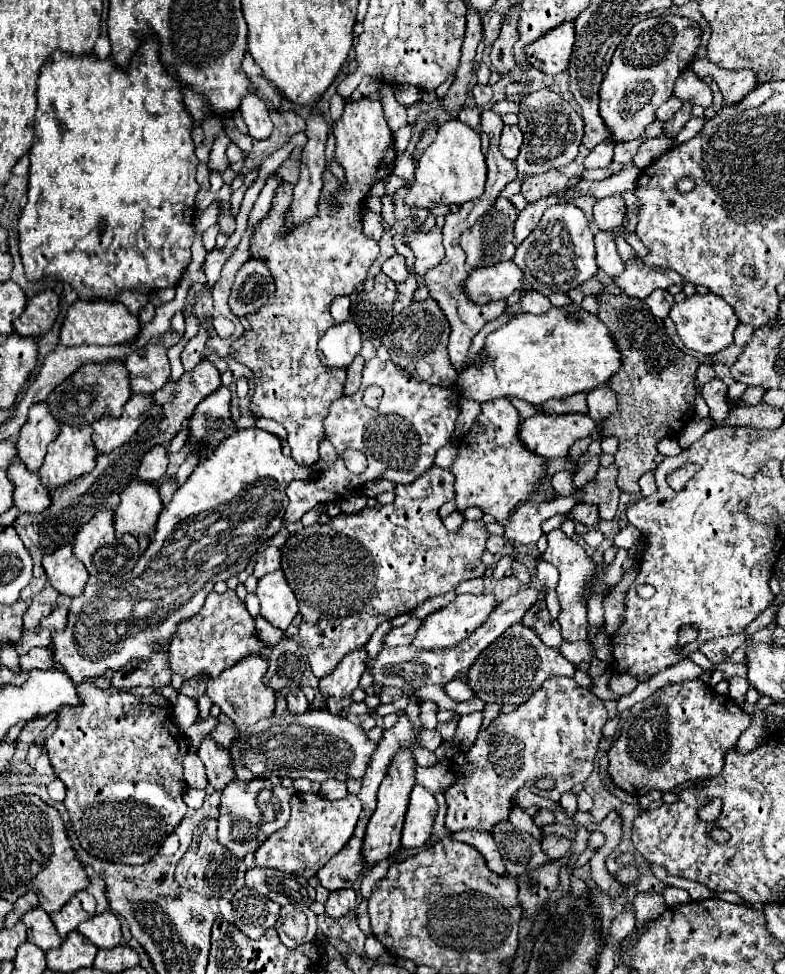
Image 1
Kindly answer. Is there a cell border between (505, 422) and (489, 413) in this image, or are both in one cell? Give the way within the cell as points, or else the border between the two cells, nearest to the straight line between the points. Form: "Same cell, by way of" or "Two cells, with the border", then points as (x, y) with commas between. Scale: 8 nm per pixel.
Same cell, by way of (497, 421)

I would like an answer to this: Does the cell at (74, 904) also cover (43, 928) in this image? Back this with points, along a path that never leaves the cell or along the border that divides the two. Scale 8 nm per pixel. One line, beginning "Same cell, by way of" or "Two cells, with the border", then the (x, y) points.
Two cells, with the border (50, 915), (63, 941)

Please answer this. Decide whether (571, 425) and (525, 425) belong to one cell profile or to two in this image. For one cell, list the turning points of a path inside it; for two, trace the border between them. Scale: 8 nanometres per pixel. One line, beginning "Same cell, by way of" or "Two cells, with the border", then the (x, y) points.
Same cell, by way of (548, 422)

